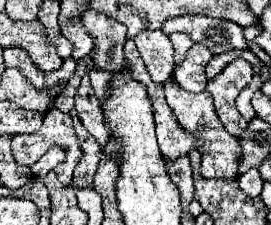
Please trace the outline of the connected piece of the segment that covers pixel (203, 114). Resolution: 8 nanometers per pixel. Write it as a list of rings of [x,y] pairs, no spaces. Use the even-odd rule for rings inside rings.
[[[168,80],[164,84],[166,92],[166,102],[172,108],[178,124],[188,130],[190,134],[196,136],[196,150],[202,156],[202,176],[204,178],[236,178],[238,170],[238,138],[230,136],[224,128],[222,122],[218,120],[212,104],[212,96],[208,92],[192,94],[180,88],[174,80]]]

